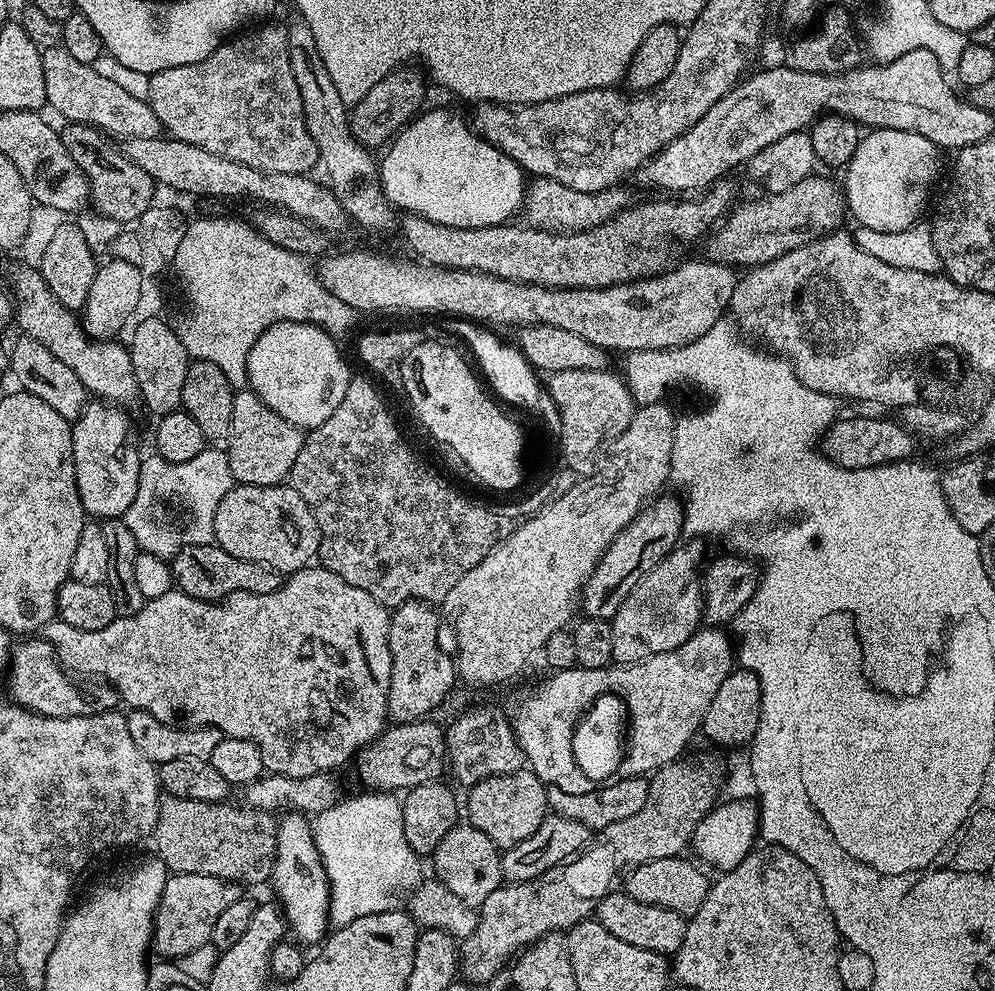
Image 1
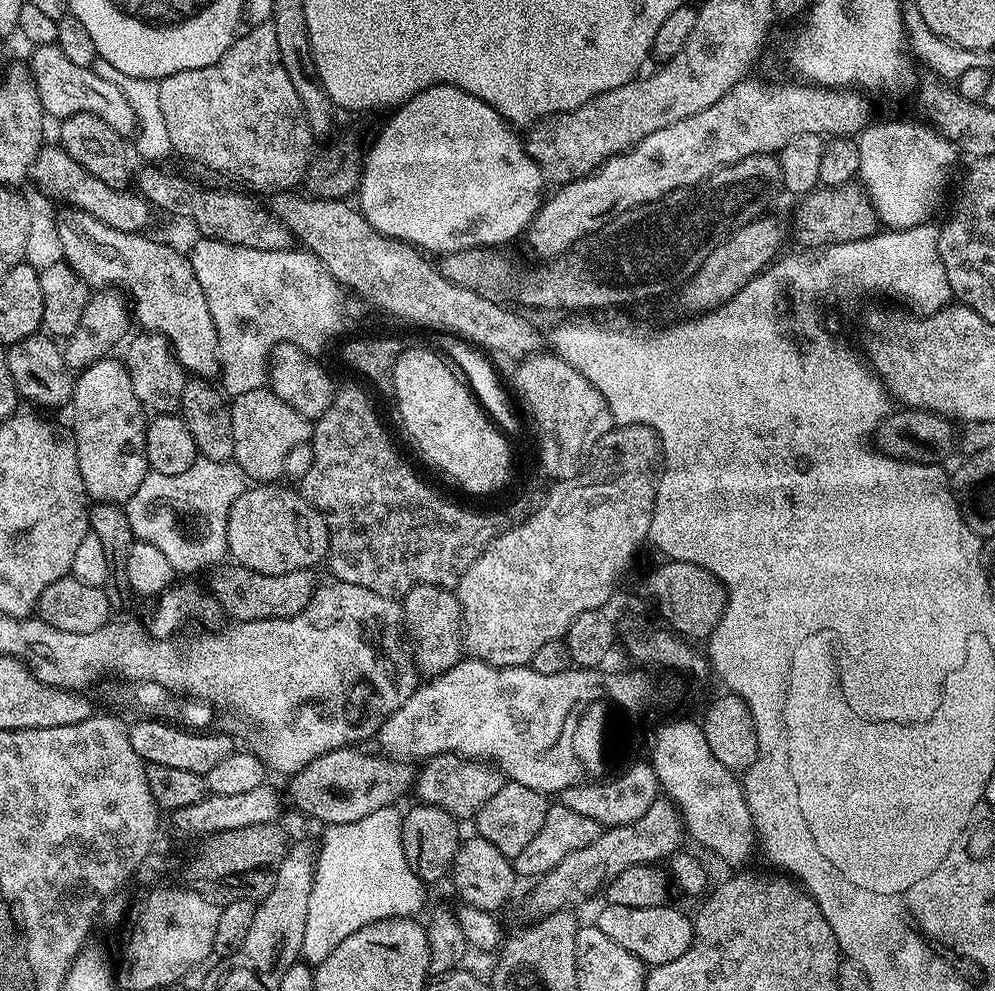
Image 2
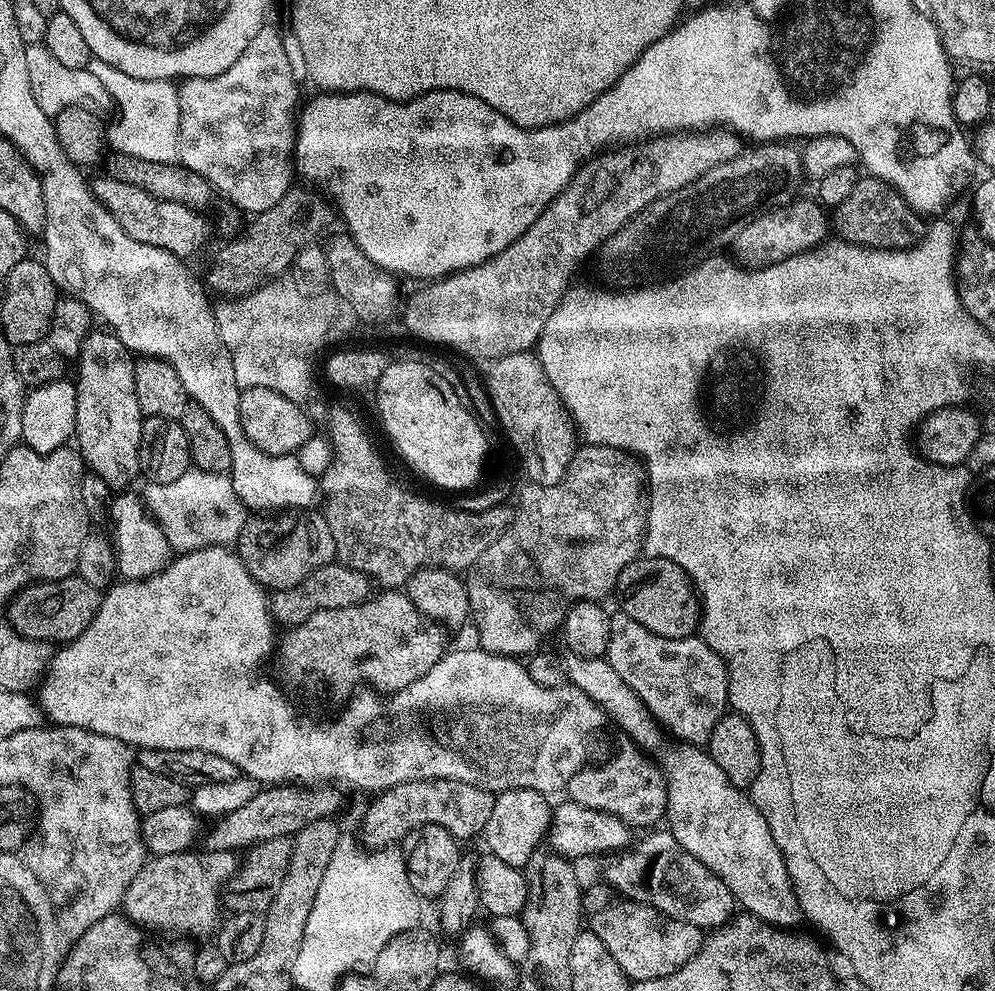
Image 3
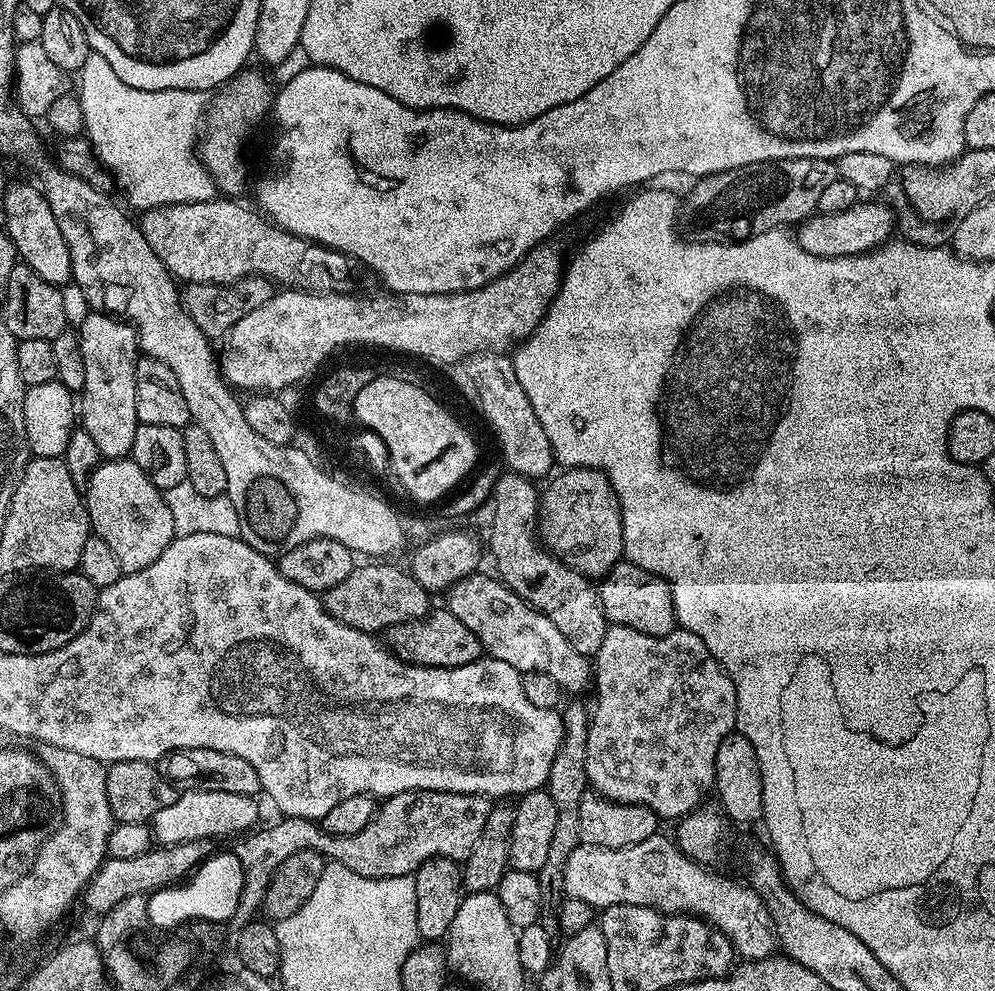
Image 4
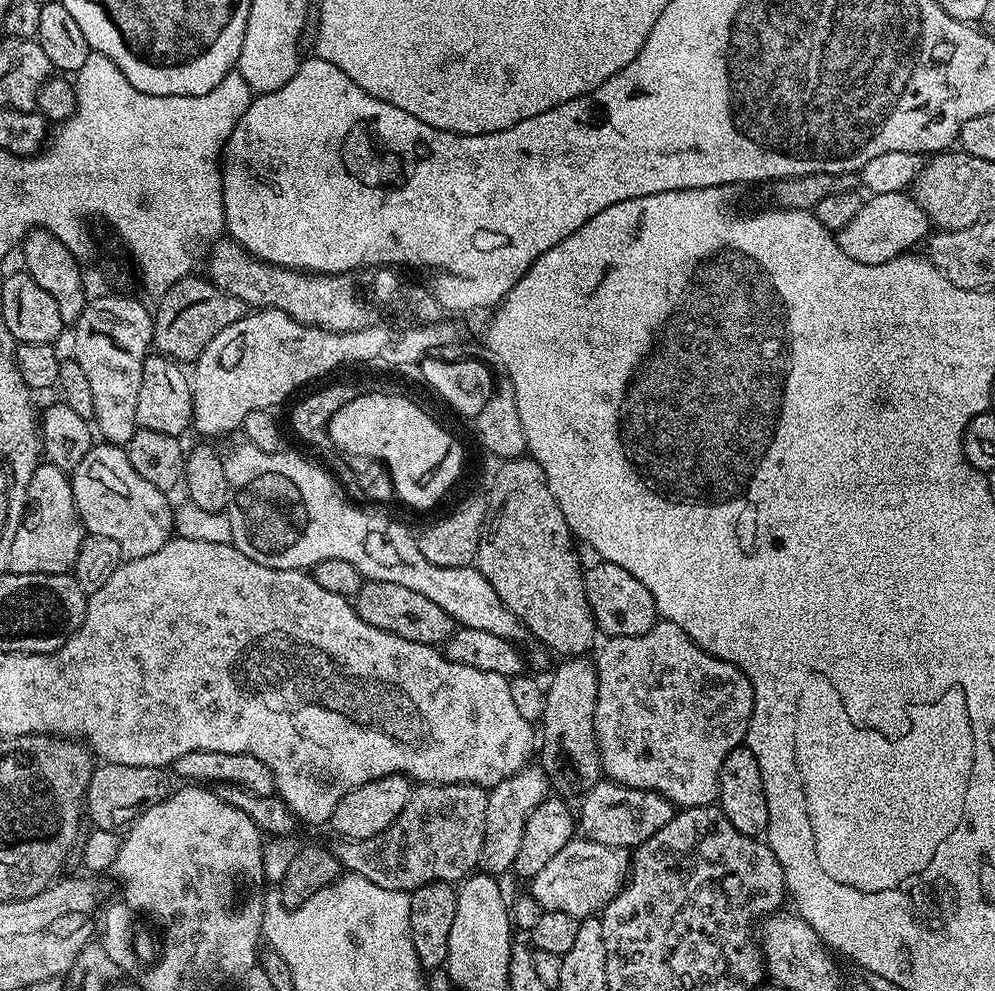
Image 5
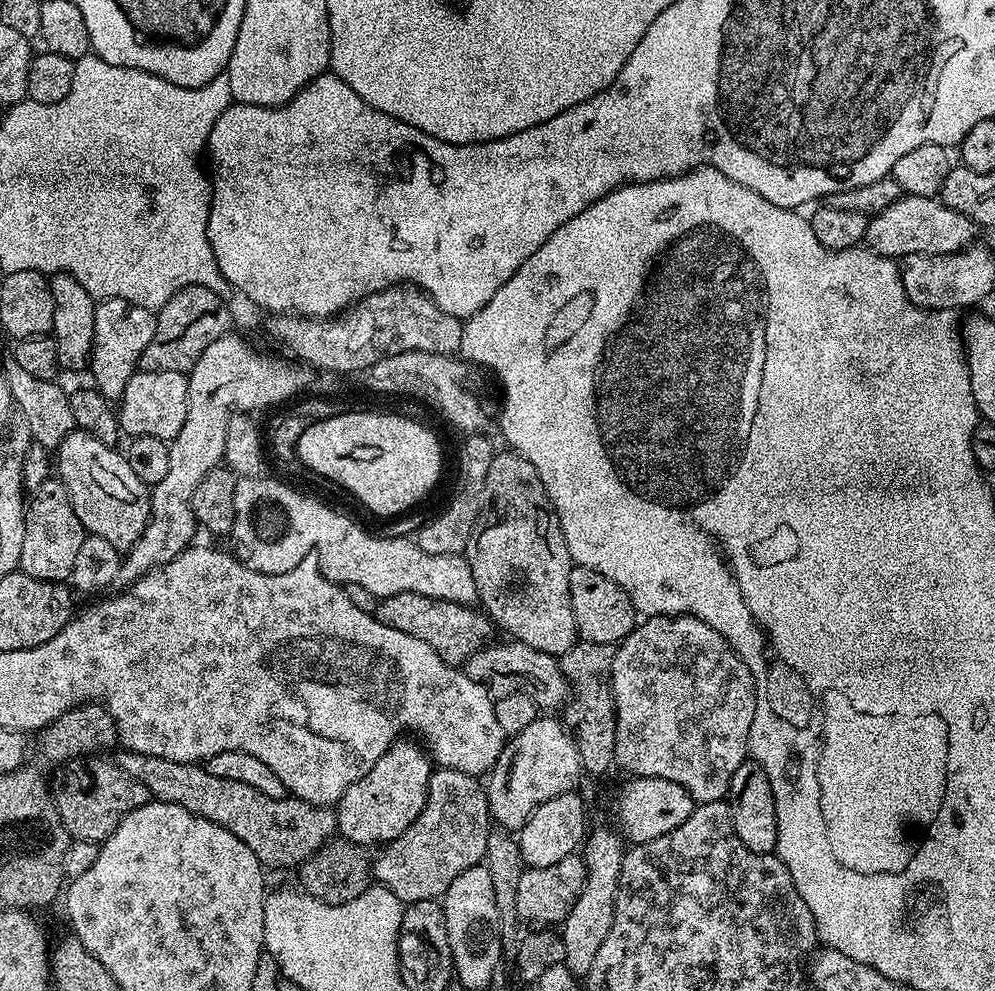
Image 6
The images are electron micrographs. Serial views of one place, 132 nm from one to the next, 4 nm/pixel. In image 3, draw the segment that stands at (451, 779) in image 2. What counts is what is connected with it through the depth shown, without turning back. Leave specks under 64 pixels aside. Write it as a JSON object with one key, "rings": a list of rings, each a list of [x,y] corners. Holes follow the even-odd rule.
{"rings":[[[415,780],[387,788],[369,800],[372,801],[360,820],[358,840],[365,849],[381,850],[399,845],[399,840],[407,841],[412,833],[427,824],[450,830],[450,834],[461,842],[467,842],[471,836],[479,837],[494,811],[496,796],[487,788],[470,786],[470,782]]]}

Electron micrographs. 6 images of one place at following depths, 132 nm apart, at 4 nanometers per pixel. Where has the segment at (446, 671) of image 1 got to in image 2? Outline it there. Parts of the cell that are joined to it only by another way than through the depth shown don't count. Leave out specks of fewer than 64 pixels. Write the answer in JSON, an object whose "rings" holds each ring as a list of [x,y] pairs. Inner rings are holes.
{"rings":[[[419,584],[402,597],[404,623],[407,631],[416,638],[414,652],[418,664],[428,674],[439,674],[456,665],[461,659],[461,640],[464,631],[464,611],[460,608],[460,597],[452,588],[443,588],[437,584]]]}

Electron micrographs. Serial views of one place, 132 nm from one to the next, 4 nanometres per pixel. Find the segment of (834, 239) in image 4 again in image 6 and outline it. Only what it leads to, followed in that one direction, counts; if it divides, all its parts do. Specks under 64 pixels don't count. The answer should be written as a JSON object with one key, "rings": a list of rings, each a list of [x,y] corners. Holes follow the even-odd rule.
{"rings":[[[904,194],[898,202],[886,206],[886,210],[869,219],[864,238],[867,247],[877,256],[903,258],[919,252],[961,252],[977,239],[976,232],[978,233],[978,225],[973,220],[966,218],[966,214],[950,210],[939,198]]]}

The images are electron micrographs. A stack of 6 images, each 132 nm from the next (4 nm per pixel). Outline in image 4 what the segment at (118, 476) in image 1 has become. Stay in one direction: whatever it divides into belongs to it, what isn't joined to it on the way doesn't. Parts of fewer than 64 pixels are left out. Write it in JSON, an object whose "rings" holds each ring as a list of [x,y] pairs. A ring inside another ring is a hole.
{"rings":[[[95,310],[78,326],[82,360],[85,362],[85,386],[78,400],[78,420],[94,438],[101,457],[118,460],[127,457],[134,446],[136,411],[134,410],[134,370],[138,359],[138,337],[126,320]]]}

